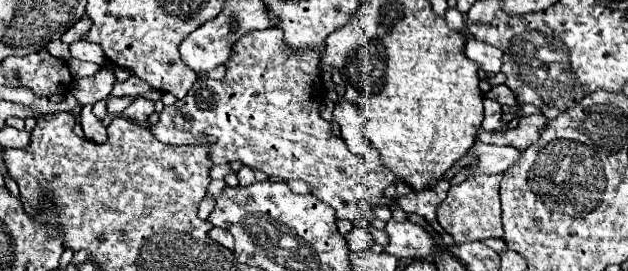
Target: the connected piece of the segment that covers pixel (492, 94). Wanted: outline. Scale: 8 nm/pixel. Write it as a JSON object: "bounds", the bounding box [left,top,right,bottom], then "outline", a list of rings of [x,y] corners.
{"bounds":[487,85,517,105],"outline":[[[497,85],[497,87],[493,87],[493,89],[487,93],[487,97],[489,97],[489,99],[495,99],[495,101],[501,103],[501,105],[517,105],[517,97],[515,97],[515,93],[513,93],[507,85]]]}

